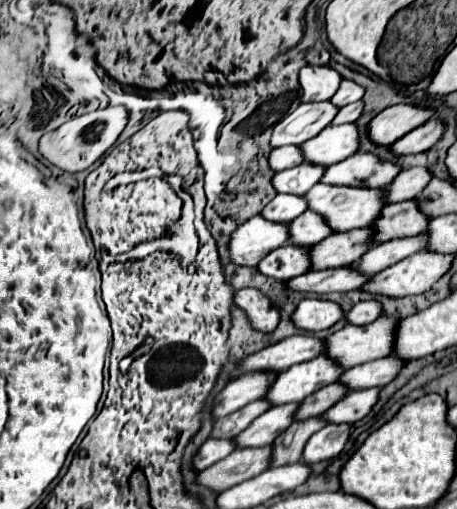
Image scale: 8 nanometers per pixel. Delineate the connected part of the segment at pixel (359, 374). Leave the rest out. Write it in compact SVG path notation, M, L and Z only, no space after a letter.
M385 356L385 358L371 360L371 362L345 370L337 378L337 382L343 384L347 390L365 390L365 388L373 388L373 386L381 388L397 376L397 372L401 370L403 364L405 362L401 362L399 358Z

